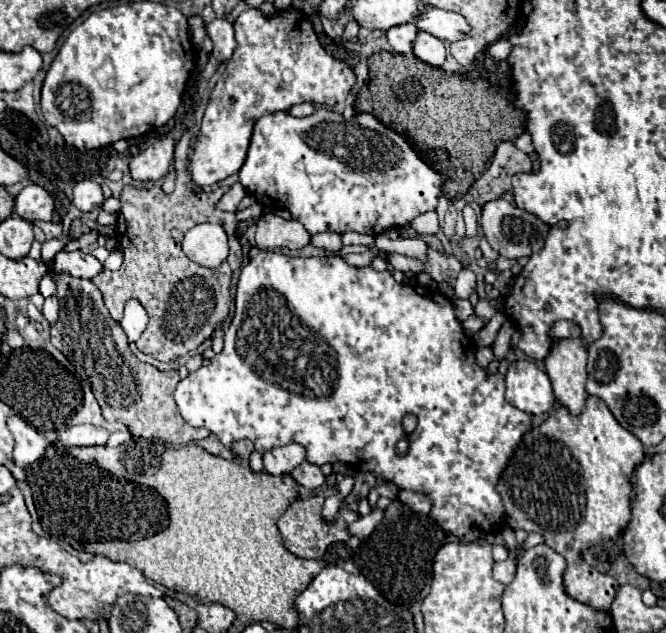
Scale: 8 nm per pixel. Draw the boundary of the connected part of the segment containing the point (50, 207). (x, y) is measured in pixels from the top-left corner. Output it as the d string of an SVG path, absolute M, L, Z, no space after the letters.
M30 184L16 196L14 210L28 222L50 222L54 216L54 198L42 186Z

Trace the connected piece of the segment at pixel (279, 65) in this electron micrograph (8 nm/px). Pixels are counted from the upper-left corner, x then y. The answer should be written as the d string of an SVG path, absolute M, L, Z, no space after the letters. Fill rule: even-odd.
M252 8L236 18L234 30L238 46L212 88L190 158L190 176L196 190L218 184L240 170L246 160L252 126L262 114L290 110L300 102L332 108L346 98L356 80L344 62L324 52L310 20L298 10L264 18L258 8Z

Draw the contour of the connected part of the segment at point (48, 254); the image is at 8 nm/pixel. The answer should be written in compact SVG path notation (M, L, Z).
M58 236L58 238L52 238L52 240L46 240L44 242L44 246L42 246L42 262L48 262L48 260L52 260L54 256L56 256L56 252L60 250L60 248L64 248L66 244L70 242L70 236Z

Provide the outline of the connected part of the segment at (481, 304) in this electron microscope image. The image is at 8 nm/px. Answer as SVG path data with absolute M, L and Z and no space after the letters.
M488 297L479 299L474 311L475 314L484 321L485 325L497 312L497 310L490 304Z

